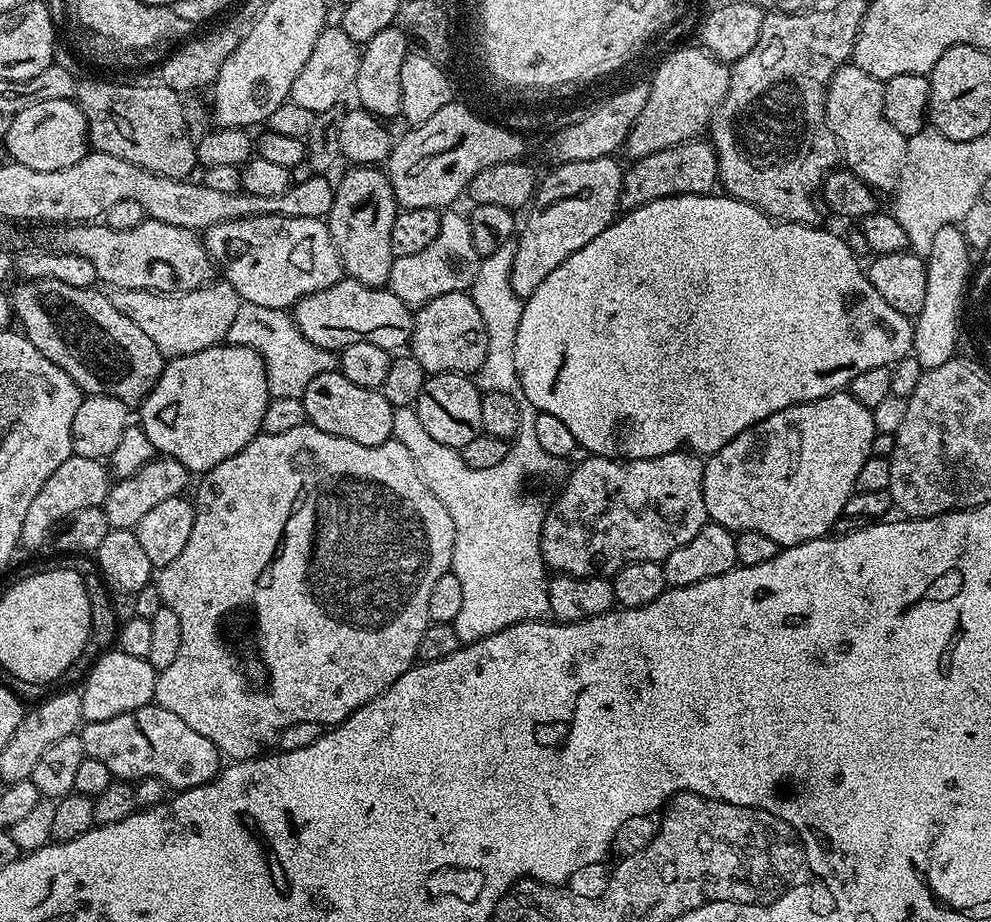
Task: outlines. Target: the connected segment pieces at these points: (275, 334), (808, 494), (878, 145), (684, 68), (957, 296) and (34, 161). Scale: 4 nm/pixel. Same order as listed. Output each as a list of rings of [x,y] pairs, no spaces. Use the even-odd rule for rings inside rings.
[[[241,302],[238,306],[238,315],[234,318],[228,331],[227,343],[246,344],[260,355],[268,379],[269,397],[301,398],[306,386],[310,386],[310,382],[314,382],[318,374],[334,372],[338,368],[338,356],[333,349],[314,346],[314,342],[310,342],[304,337],[302,330],[298,330],[295,319],[287,311],[270,306],[254,306]]]
[[[841,390],[832,392],[829,396],[823,396],[817,400],[811,400],[805,404],[795,404],[794,406],[786,406],[786,410],[778,410],[774,414],[770,414],[770,418],[766,418],[762,422],[758,422],[754,426],[747,428],[742,434],[735,436],[730,442],[726,442],[726,446],[722,446],[722,450],[711,453],[704,460],[704,477],[702,478],[702,498],[706,502],[706,514],[709,521],[718,526],[728,529],[729,532],[735,534],[738,532],[757,532],[758,534],[766,534],[766,538],[774,538],[774,542],[781,548],[789,548],[795,544],[802,542],[810,542],[811,540],[822,540],[829,535],[828,532],[835,526],[844,516],[844,507],[853,492],[856,491],[856,479],[862,466],[868,461],[872,455],[871,443],[874,442],[877,430],[874,426],[874,418],[872,417],[872,409],[862,406],[862,402],[858,402],[858,398],[854,398],[848,391]]]
[[[849,62],[832,75],[832,81],[827,85],[824,114],[834,122],[834,135],[843,163],[849,172],[854,173],[863,184],[869,184],[877,193],[891,193],[906,158],[906,138],[898,134],[890,122],[886,122],[882,81]]]
[[[699,46],[680,48],[672,53],[669,51],[648,86],[646,106],[642,106],[642,112],[628,135],[626,152],[628,150],[629,157],[641,160],[646,158],[646,154],[697,139],[703,133],[700,131],[711,125],[712,115],[726,94],[729,71],[725,61],[709,55]]]
[[[955,224],[944,226],[934,234],[930,254],[926,257],[926,302],[914,318],[912,329],[911,355],[925,369],[942,366],[942,362],[954,356],[954,338],[962,329],[960,307],[966,303],[966,293],[970,288],[970,277],[973,275],[973,253],[970,251],[964,232]]]
[[[75,99],[34,102],[34,106],[26,106],[26,110],[18,110],[10,117],[6,142],[2,148],[12,155],[9,157],[15,163],[30,166],[30,170],[66,170],[66,166],[74,166],[74,162],[82,162],[82,158],[90,151],[86,118]]]

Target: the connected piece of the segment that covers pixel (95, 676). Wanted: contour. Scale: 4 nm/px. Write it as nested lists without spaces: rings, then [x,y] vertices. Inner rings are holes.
[[[119,650],[105,652],[93,663],[82,688],[80,701],[84,720],[91,722],[114,718],[118,714],[126,714],[144,704],[153,703],[157,675],[156,669],[145,657],[126,654]]]

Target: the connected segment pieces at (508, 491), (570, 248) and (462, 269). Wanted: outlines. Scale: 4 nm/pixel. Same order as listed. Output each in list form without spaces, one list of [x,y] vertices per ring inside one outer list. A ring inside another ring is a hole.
[[[415,407],[396,409],[392,439],[402,442],[402,446],[410,450],[410,458],[414,458],[414,466],[422,482],[434,486],[434,498],[438,498],[438,502],[450,510],[450,518],[454,518],[456,537],[450,570],[462,585],[462,607],[452,625],[461,645],[473,644],[490,634],[498,634],[498,630],[506,630],[506,626],[514,626],[518,622],[548,620],[552,614],[548,593],[550,576],[542,558],[542,526],[546,508],[543,503],[540,505],[539,498],[527,496],[524,487],[496,488],[496,480],[500,480],[500,476],[496,476],[495,466],[490,466],[492,472],[466,466],[457,449],[442,446],[442,442],[434,442],[434,438],[426,434]]]
[[[612,156],[602,158],[590,158],[590,162],[570,162],[569,164],[556,164],[553,172],[548,177],[539,181],[535,197],[530,205],[528,217],[523,217],[522,227],[515,237],[514,266],[510,270],[510,286],[514,294],[521,298],[527,298],[542,286],[546,274],[550,270],[558,270],[570,254],[582,250],[586,242],[598,238],[602,230],[606,230],[617,219],[620,208],[620,191],[624,188],[624,168]]]
[[[456,210],[443,213],[442,226],[426,250],[393,259],[386,287],[395,296],[402,298],[404,304],[419,306],[434,298],[442,298],[442,294],[468,292],[471,289],[482,257],[474,250],[474,238],[470,238],[467,215],[463,211],[452,211]]]

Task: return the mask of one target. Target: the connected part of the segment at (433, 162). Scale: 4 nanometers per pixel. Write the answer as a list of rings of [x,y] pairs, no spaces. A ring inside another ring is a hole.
[[[453,102],[442,106],[438,114],[426,122],[409,127],[404,137],[392,145],[386,161],[388,187],[401,209],[447,209],[459,196],[465,195],[468,183],[490,166],[517,161],[528,144],[517,131],[504,128],[492,119],[485,119],[467,103]]]

